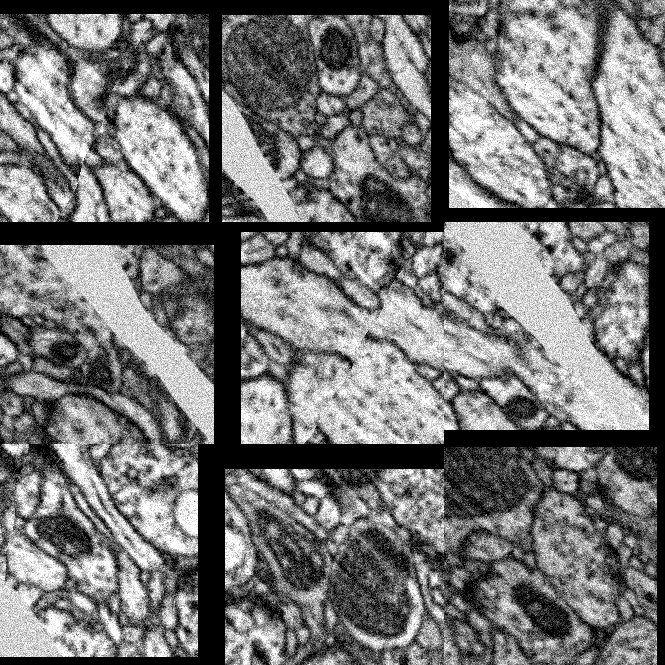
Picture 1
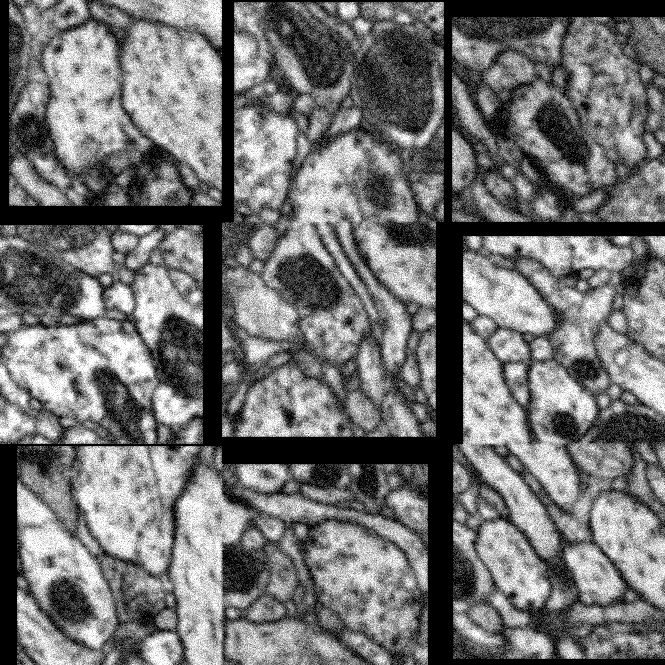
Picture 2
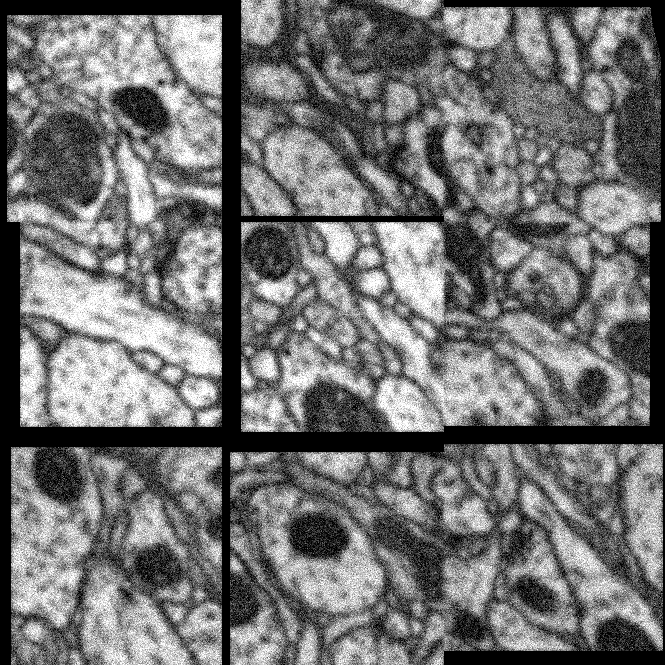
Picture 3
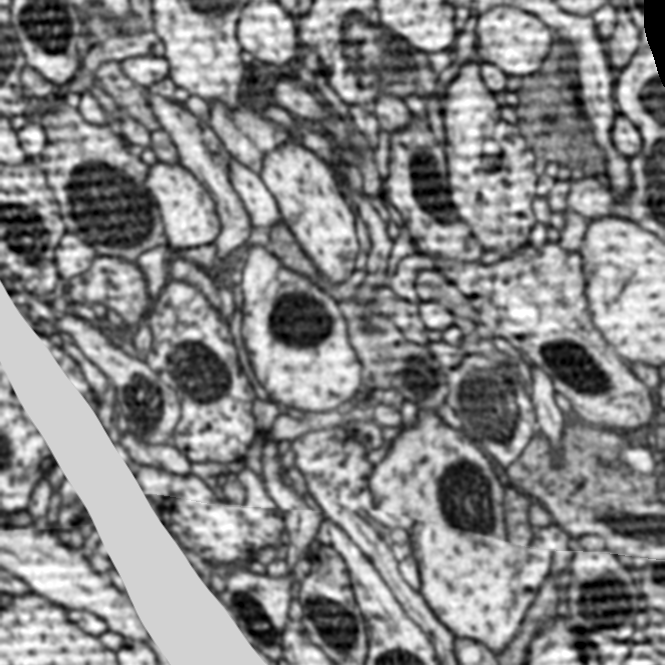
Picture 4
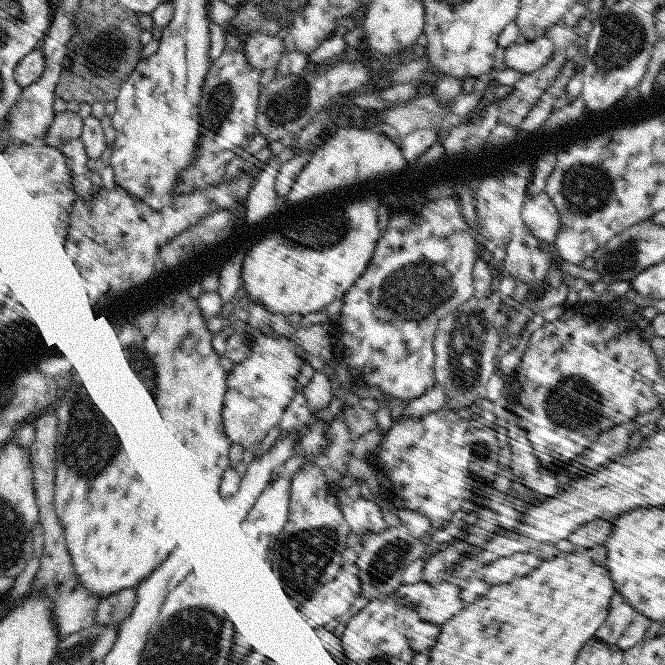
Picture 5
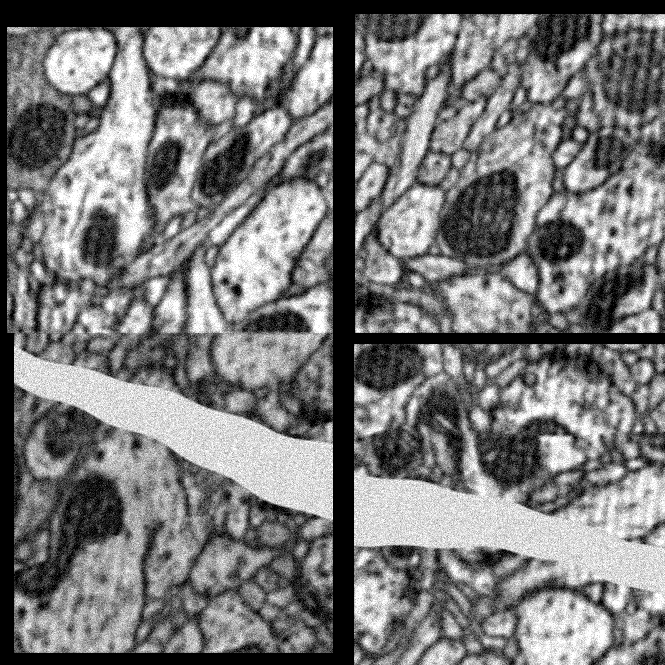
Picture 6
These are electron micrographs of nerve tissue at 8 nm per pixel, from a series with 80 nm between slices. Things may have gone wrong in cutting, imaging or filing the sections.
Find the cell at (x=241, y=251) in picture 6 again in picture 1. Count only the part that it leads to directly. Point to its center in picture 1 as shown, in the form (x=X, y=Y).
(x=155, y=150)

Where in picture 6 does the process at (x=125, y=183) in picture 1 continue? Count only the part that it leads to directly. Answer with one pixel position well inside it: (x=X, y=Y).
(x=369, y=188)

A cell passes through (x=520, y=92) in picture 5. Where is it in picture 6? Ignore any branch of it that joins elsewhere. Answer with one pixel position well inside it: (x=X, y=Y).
(x=449, y=137)

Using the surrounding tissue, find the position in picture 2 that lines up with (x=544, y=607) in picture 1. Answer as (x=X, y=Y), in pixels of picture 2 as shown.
(x=572, y=140)

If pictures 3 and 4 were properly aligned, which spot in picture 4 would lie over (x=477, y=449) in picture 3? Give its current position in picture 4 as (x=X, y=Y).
(x=229, y=470)

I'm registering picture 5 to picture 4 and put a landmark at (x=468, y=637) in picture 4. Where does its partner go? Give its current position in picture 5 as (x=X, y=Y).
(x=126, y=591)

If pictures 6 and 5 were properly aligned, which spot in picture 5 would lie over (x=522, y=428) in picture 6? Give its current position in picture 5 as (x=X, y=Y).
(x=544, y=387)

